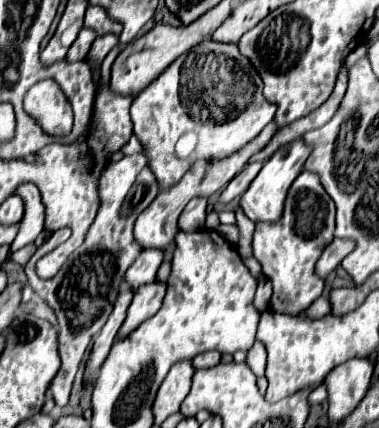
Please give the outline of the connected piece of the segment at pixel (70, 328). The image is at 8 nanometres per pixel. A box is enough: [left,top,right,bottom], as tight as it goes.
[25,154,147,408]

